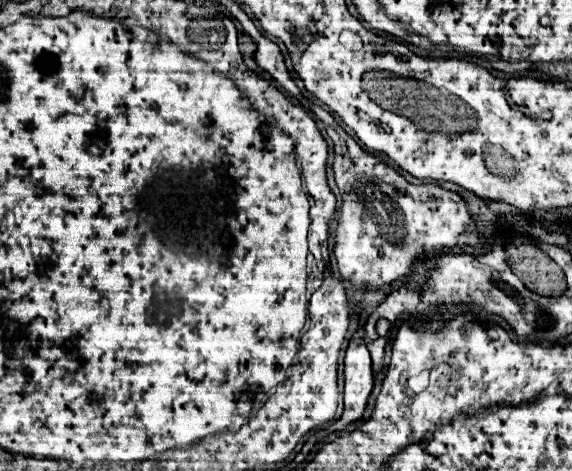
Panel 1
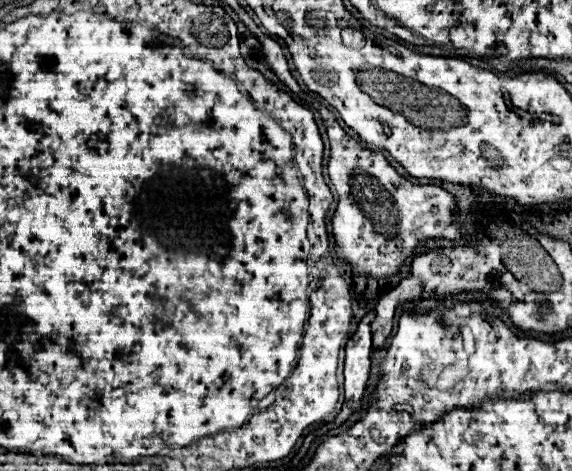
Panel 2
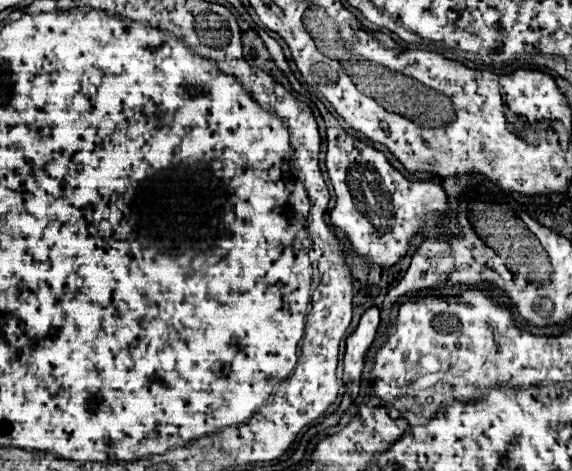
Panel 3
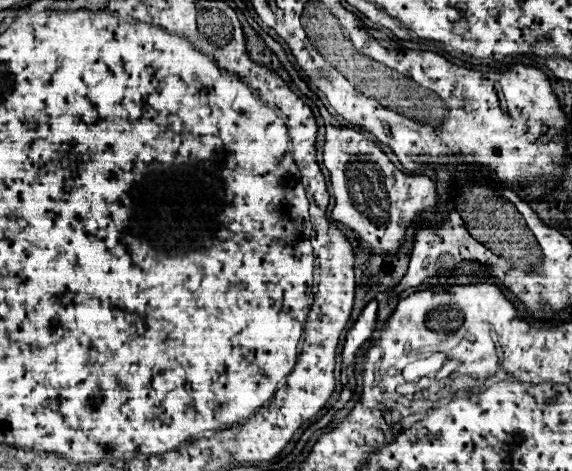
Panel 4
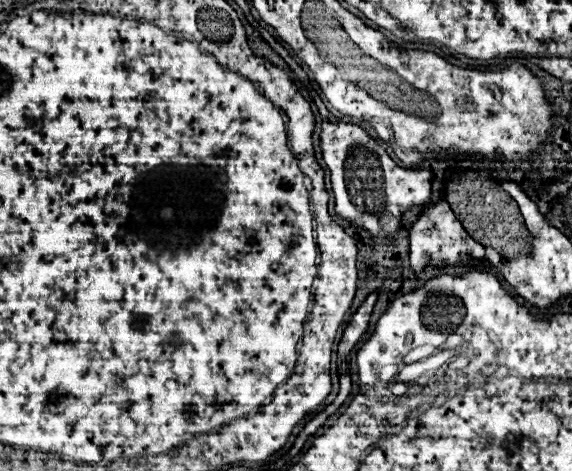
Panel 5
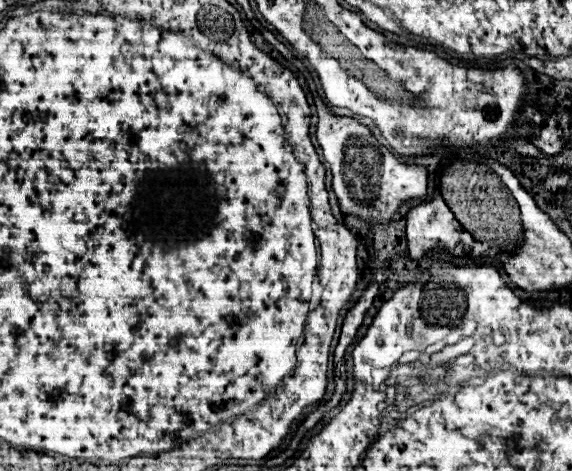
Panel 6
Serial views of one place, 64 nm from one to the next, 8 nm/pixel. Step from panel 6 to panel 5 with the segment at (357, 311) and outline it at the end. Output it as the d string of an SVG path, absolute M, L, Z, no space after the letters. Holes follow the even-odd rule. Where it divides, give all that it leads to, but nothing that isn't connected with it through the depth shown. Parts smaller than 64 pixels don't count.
M370 294L364 300L364 304L358 308L358 312L352 316L352 320L348 322L348 326L344 330L344 336L342 336L342 342L338 346L338 354L340 356L350 356L352 348L356 346L356 342L368 332L368 324L370 324L370 316L372 316L376 298L378 298L376 294Z

